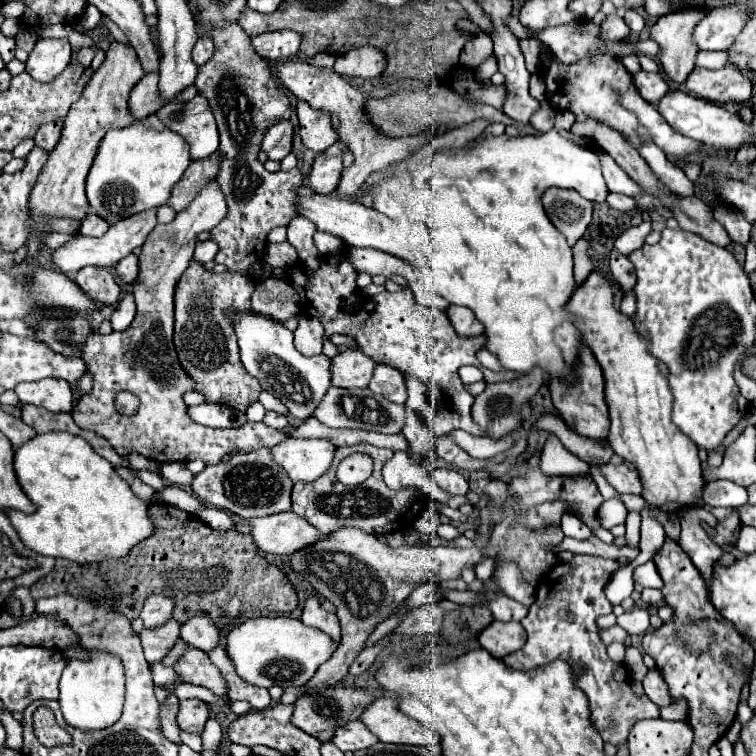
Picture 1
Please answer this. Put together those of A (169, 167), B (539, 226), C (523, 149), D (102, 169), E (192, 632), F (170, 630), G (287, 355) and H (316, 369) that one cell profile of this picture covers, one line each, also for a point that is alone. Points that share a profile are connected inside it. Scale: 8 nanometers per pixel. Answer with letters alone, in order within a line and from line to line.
A D
B C
E
F
G H

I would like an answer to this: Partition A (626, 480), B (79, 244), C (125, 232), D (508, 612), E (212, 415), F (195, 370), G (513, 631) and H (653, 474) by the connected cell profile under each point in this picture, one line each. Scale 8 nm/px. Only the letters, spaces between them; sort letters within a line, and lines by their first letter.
A
B C
D
E
F
G
H

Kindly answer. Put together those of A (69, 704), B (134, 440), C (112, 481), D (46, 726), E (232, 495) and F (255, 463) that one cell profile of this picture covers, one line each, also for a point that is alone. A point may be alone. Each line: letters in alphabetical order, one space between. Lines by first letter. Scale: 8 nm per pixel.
A
B
C
D
E F

